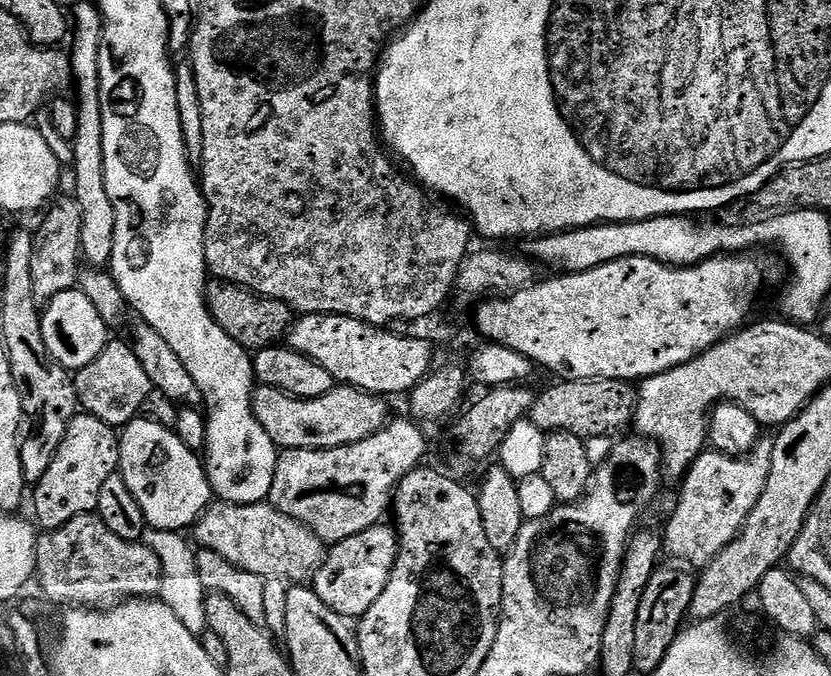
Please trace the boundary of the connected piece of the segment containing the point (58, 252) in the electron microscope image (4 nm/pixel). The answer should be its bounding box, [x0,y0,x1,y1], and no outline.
[31,194,82,302]

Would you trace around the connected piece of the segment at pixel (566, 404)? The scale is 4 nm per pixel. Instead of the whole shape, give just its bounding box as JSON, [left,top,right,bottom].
[527,380,635,440]

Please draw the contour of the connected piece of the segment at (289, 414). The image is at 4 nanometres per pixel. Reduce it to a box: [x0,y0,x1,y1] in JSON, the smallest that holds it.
[252,386,390,449]

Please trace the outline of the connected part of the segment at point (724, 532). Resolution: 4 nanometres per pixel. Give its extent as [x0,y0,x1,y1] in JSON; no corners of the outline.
[662,439,772,566]

